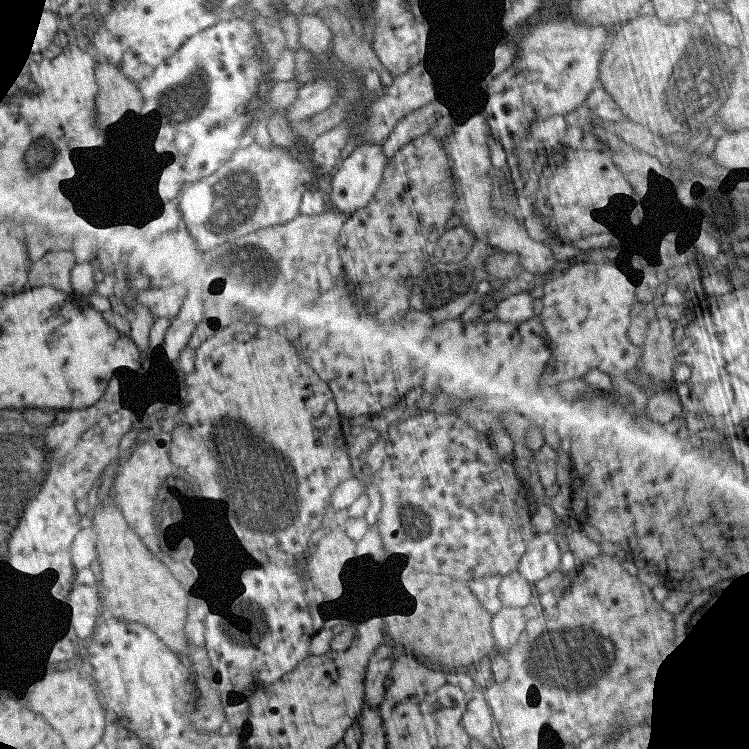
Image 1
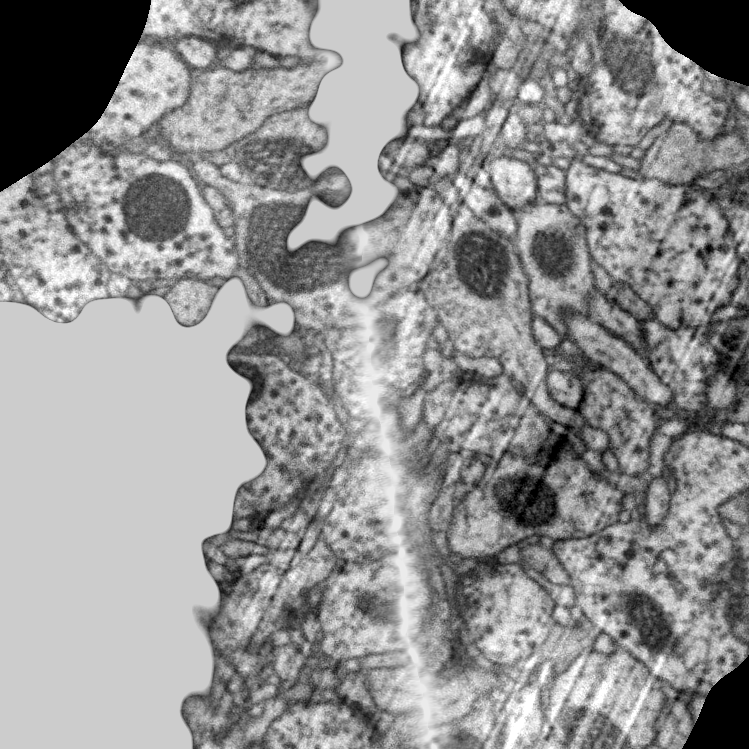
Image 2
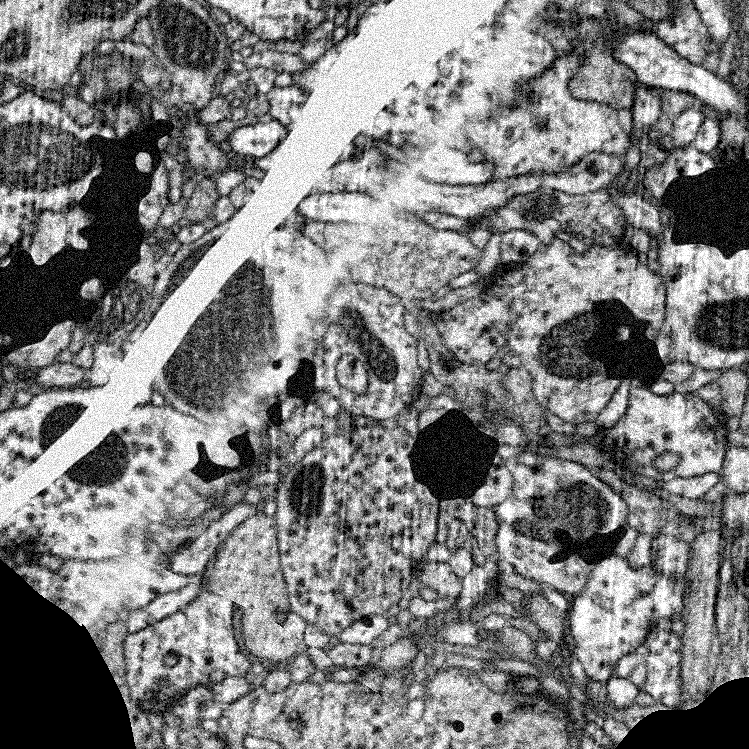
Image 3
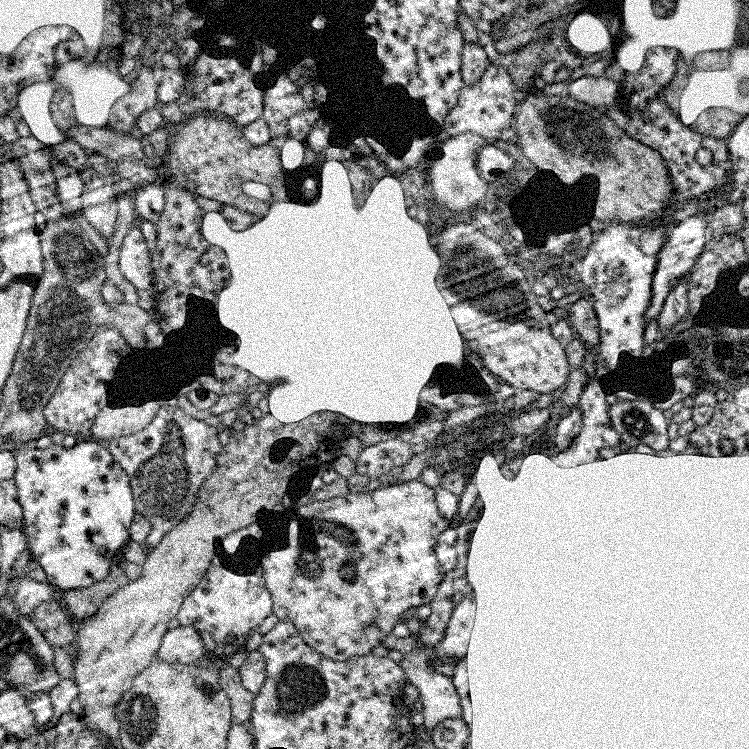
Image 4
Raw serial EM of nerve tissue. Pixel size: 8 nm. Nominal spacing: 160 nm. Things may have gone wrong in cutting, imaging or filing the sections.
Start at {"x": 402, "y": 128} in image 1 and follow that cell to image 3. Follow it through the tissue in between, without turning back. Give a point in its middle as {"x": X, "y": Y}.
{"x": 384, "y": 247}

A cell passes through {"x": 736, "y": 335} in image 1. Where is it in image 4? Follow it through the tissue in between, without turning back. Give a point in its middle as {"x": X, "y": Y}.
{"x": 3, "y": 505}

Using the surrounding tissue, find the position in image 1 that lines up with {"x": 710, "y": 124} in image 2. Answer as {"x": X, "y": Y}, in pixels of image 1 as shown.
{"x": 72, "y": 81}

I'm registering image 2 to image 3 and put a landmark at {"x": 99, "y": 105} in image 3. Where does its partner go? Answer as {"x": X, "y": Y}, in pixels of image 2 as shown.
{"x": 428, "y": 16}

